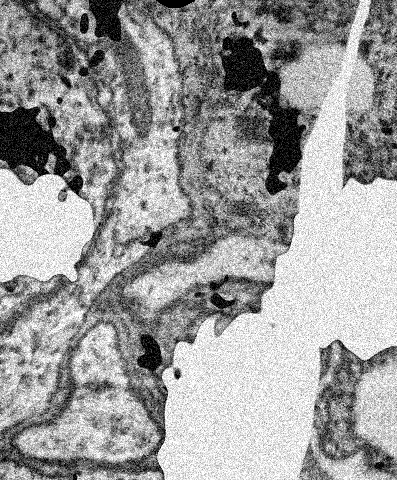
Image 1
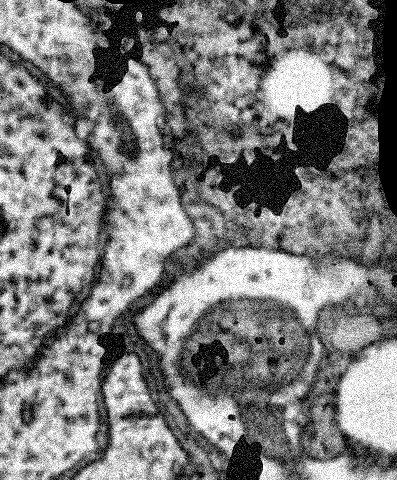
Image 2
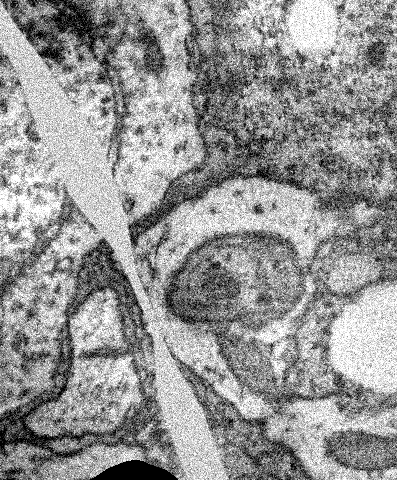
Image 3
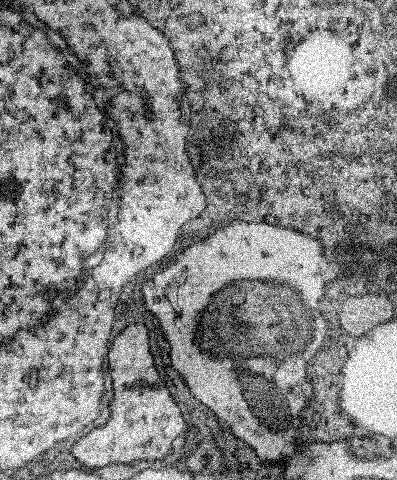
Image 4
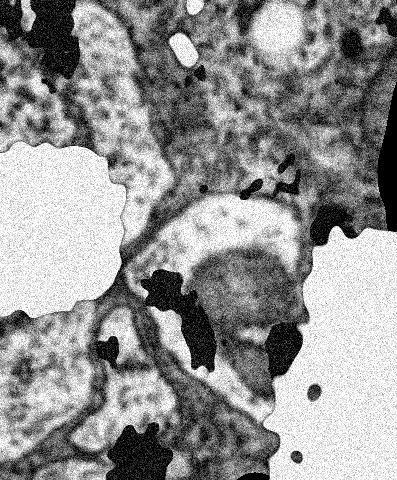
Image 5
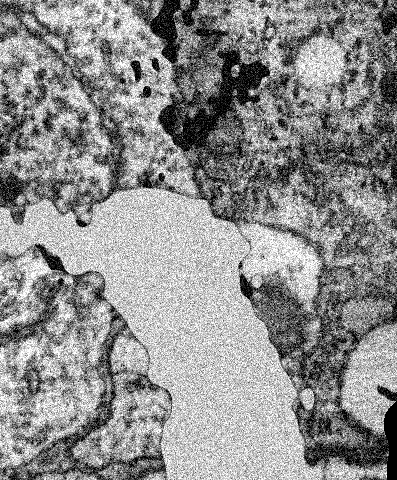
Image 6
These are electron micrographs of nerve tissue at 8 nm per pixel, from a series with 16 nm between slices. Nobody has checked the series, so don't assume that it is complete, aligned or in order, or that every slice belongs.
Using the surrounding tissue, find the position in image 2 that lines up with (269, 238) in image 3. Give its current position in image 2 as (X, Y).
(269, 304)

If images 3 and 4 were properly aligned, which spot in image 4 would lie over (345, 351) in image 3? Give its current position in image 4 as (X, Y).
(359, 392)

